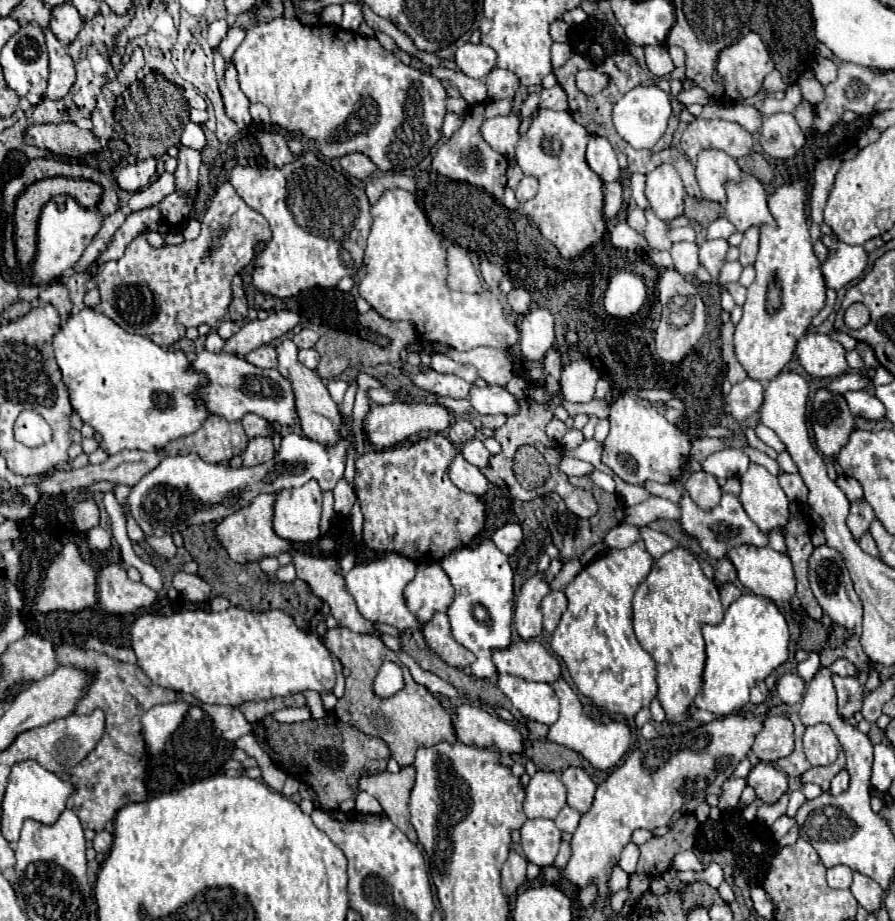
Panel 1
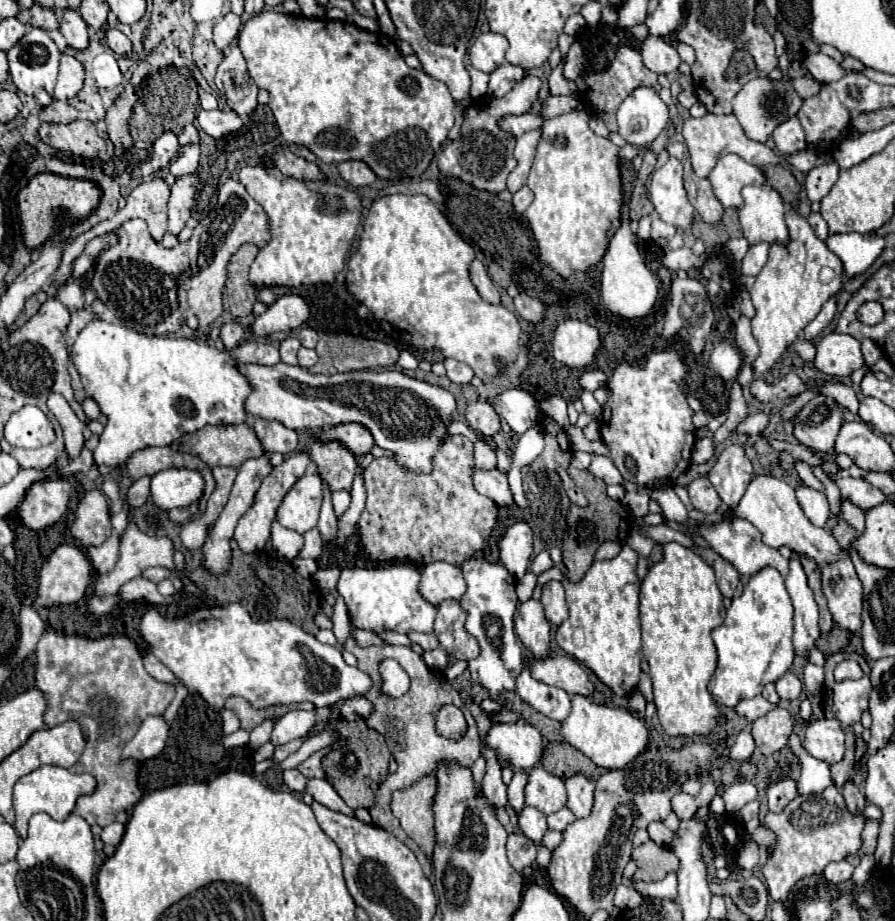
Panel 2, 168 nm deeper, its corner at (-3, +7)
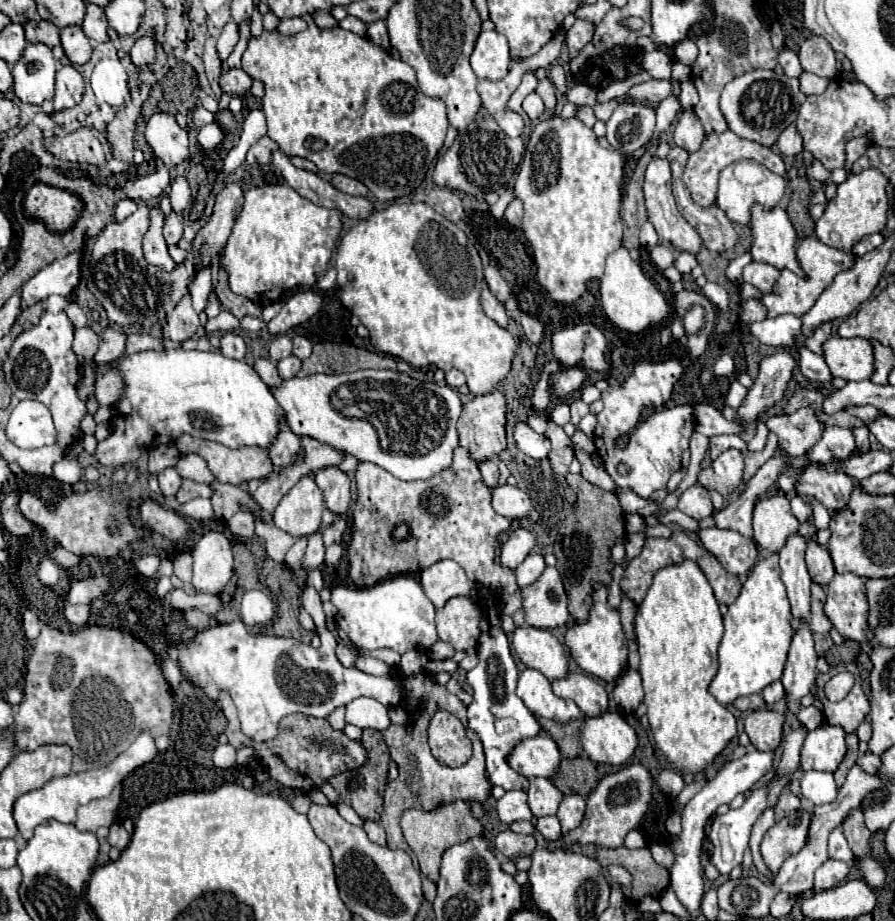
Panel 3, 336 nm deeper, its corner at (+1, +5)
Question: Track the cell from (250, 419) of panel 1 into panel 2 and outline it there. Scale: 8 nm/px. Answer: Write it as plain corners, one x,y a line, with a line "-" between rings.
255,417
253,419
253,431
257,433
259,441
263,443
263,449
271,453
293,453
297,449
297,433
293,429
287,429
279,421
269,421

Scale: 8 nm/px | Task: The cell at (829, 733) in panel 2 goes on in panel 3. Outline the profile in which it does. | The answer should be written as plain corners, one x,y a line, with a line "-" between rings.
825,725
807,733
801,747
803,771
835,771
845,757
845,731
841,727

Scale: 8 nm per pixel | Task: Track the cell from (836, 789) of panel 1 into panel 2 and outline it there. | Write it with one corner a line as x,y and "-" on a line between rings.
851,781
845,783
843,787
843,797
845,797
845,803
847,803
847,809
853,813
853,815
859,815
863,813
865,809
865,797
859,789
855,789
855,785
851,785

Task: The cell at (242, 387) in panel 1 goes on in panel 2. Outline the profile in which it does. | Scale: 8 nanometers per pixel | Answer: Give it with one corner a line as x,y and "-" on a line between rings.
239,365
241,373
251,381
253,393
247,397
247,413
271,421
279,421
289,429
329,429
341,423
359,423
363,425
375,439
375,445
393,453
393,459
411,473
431,473
433,457
437,455
441,443
447,439
447,427
453,421
453,413
457,409
457,399
451,391
425,383
421,379
409,377
395,369
381,371
349,371
335,375
313,375
307,369
293,365

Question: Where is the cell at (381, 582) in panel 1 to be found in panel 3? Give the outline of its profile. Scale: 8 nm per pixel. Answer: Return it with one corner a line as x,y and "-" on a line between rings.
397,575
383,579
371,587
335,585
331,589
331,603
337,607
335,621
349,635
357,647
381,649
389,647
397,653
409,649
427,651
437,641
435,631
435,607
425,597
421,583
411,575

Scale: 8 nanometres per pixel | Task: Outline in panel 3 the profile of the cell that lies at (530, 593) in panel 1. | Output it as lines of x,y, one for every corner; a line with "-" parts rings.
531,625
517,627
511,645
527,667
541,671
547,679
561,679
567,675
565,649
551,631

